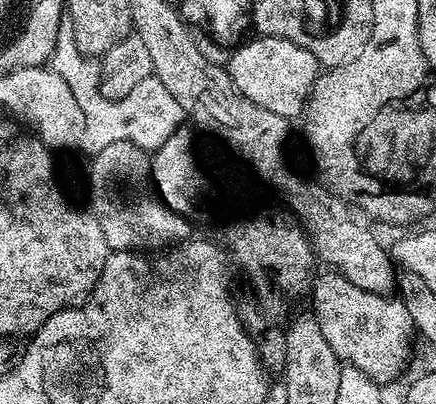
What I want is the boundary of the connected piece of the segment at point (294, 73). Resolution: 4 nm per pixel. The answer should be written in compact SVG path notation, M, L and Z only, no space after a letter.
M260 36L255 39L249 44L241 43L235 49L237 52L233 51L229 55L226 65L229 78L243 96L250 98L250 102L266 110L274 110L274 114L285 118L293 118L299 112L301 115L318 79L318 65L314 54L277 36Z

